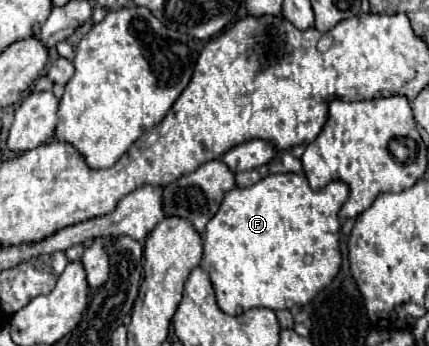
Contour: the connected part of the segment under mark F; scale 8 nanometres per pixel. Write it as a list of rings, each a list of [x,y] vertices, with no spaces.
[[[299,173],[267,175],[251,187],[235,187],[225,193],[217,215],[205,227],[201,259],[201,267],[211,277],[217,305],[229,315],[239,315],[253,307],[279,311],[309,303],[333,281],[341,267],[341,221],[337,213],[347,197],[349,187],[343,181],[331,181],[323,189],[313,191],[307,177]]]

